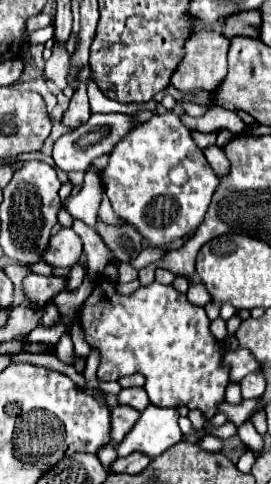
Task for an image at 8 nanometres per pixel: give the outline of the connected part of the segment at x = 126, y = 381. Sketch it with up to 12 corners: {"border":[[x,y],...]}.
{"border":[[140,373],[120,377],[122,387],[144,387],[146,377]]}

